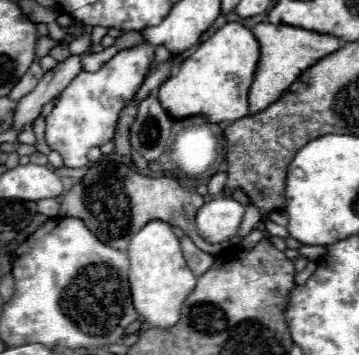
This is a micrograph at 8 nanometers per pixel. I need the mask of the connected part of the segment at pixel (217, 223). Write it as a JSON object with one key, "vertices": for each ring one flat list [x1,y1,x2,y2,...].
{"vertices":[[220,196,206,202,196,214,198,234,210,244,222,244,222,242,240,244,236,232,242,222,244,210,246,208,240,202,228,196]]}

